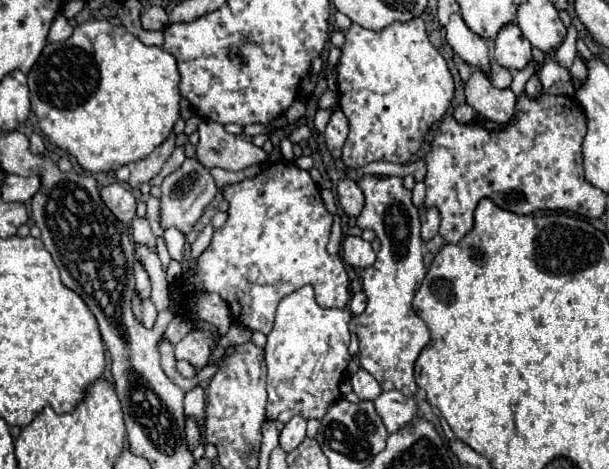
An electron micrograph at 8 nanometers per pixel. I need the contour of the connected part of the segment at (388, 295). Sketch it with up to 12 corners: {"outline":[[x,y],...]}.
{"outline":[[365,174],[357,226],[381,240],[351,320],[361,366],[413,396],[429,340],[411,300],[427,274],[399,176]]}

